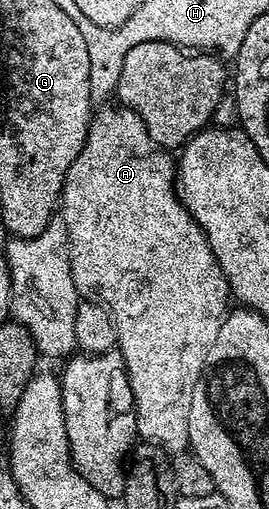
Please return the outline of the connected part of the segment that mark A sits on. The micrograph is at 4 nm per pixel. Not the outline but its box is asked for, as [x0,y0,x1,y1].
[59,108,231,456]

